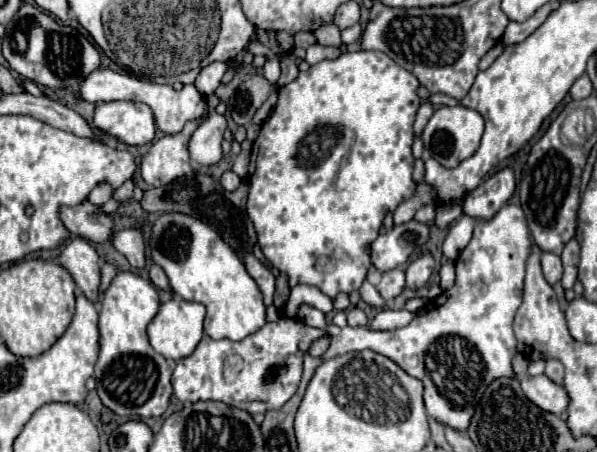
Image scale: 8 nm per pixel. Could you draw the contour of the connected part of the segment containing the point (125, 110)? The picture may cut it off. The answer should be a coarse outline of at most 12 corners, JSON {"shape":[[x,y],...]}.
{"shape":[[104,102],[94,124],[128,146],[154,140],[152,110],[140,102]]}

